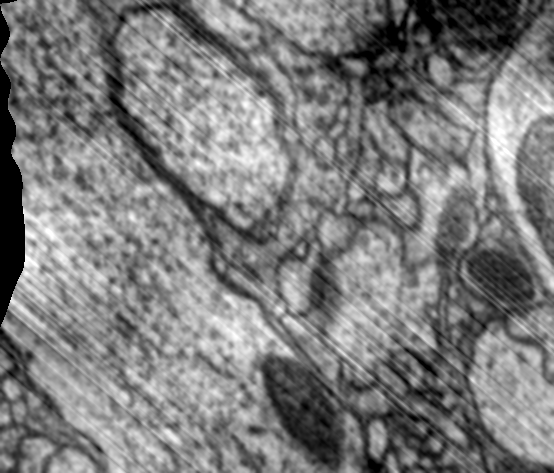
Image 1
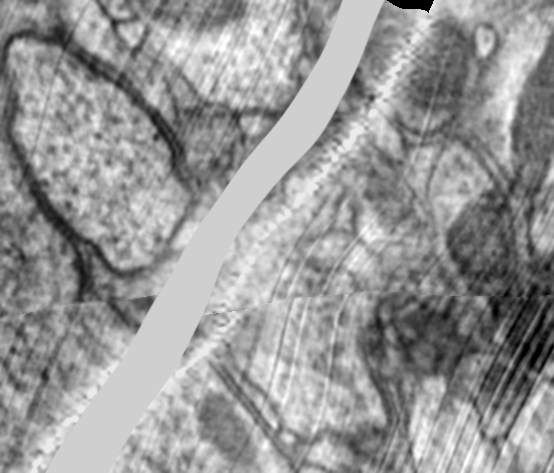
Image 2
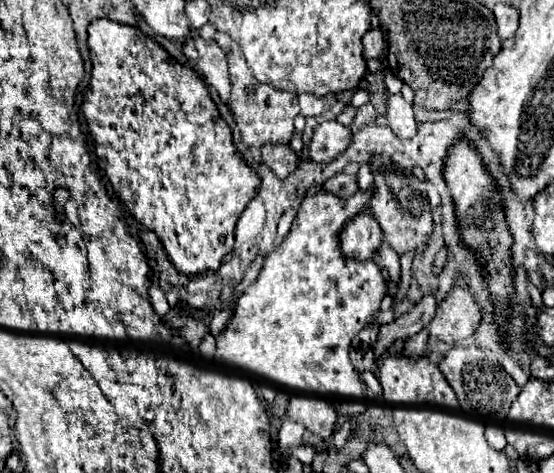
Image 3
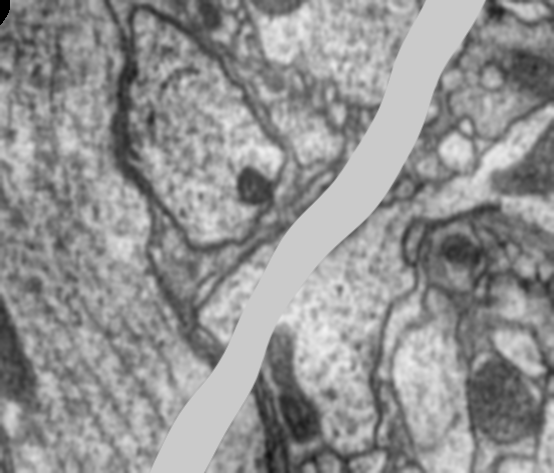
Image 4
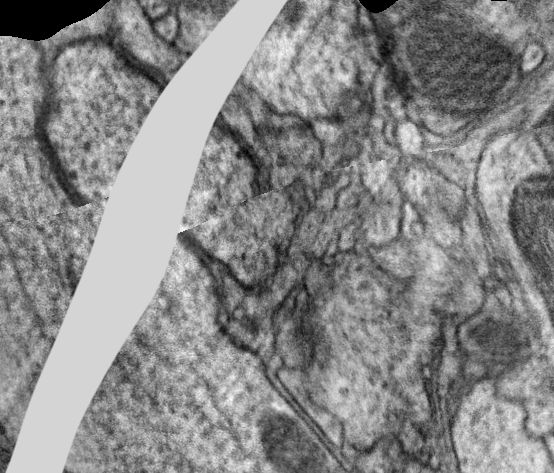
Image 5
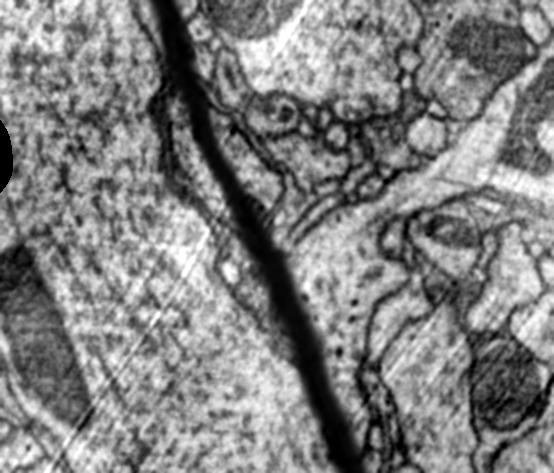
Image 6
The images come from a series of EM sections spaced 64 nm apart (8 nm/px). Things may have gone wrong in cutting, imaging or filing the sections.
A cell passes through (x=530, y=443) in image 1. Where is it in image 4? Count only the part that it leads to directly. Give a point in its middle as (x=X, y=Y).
(x=430, y=377)

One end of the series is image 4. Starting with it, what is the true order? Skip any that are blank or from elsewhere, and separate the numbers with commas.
4, 6, 3, 2, 5, 1

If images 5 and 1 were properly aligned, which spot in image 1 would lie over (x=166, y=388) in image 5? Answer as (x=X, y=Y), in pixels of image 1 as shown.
(x=172, y=340)

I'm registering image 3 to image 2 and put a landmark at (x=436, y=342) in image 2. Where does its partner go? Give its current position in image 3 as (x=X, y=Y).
(x=424, y=341)

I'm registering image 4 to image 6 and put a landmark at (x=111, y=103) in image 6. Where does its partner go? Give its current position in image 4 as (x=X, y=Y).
(x=70, y=77)

